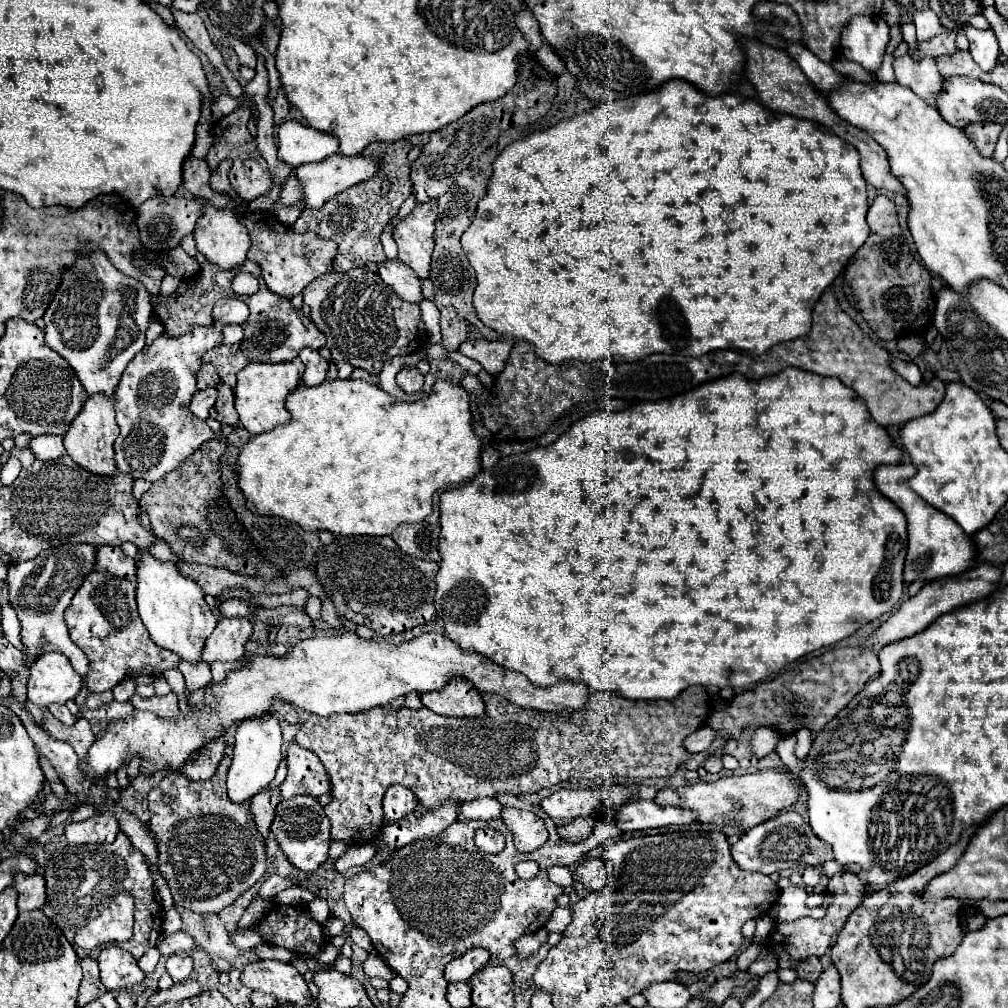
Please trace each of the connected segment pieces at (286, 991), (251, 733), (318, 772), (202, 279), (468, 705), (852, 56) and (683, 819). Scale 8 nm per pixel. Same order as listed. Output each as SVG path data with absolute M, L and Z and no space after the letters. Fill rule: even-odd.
M260 960L252 962L242 972L242 982L250 990L262 990L276 996L282 1002L292 1002L296 1006L310 1006L312 994L304 976L286 962Z
M264 714L260 718L246 718L236 726L236 742L232 754L232 766L228 770L228 796L234 802L250 800L256 792L268 786L274 780L276 768L282 760L282 728L274 714Z
M290 744L290 748L286 750L286 760L288 776L280 786L282 798L292 798L300 794L318 798L330 792L328 774L314 752L304 750L298 744Z
M208 260L200 266L200 274L192 280L184 280L176 292L172 294L160 294L152 300L154 306L154 314L156 318L162 322L164 326L164 336L182 336L188 334L190 330L194 330L196 326L206 326L212 324L212 306L216 300L226 298L232 294L230 288L230 280L234 278L236 268L224 270L216 264L210 264Z
M454 678L440 692L420 694L426 708L442 716L480 716L484 714L482 694L466 680Z
M856 16L856 20L852 20L852 24L844 30L840 54L874 74L882 66L888 42L890 26L882 18Z
M632 800L616 811L612 822L622 832L648 830L670 824L692 824L696 816L676 806L658 806L652 800Z

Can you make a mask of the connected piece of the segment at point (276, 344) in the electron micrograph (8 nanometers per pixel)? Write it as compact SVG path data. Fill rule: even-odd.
M246 260L242 266L238 266L238 272L251 273L260 282L260 292L256 296L250 296L250 318L244 324L244 340L232 346L220 344L218 348L212 348L202 356L202 364L212 364L214 368L218 368L222 382L230 388L236 388L236 374L250 362L288 362L296 358L298 352L306 346L318 350L326 344L324 334L314 326L314 322L308 316L304 316L302 310L296 310L288 298L276 296L268 290L260 276L260 266L256 262Z

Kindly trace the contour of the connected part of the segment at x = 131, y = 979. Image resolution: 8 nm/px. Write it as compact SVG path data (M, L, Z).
M114 944L102 948L98 964L100 964L100 980L110 992L120 992L130 986L138 986L146 978L138 962L126 950Z

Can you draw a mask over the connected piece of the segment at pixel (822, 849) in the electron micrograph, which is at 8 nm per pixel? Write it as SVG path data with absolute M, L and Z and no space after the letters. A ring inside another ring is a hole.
M782 810L778 816L754 826L750 832L746 832L738 844L732 846L732 858L736 864L750 872L762 872L772 874L780 870L796 870L802 866L818 866L826 860L832 860L832 848L824 840L820 840L808 822L796 812L796 810Z

